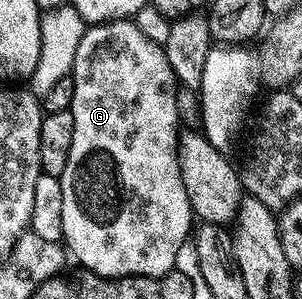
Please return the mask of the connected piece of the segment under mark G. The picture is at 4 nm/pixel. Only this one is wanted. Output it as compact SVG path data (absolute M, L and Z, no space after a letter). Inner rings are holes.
M130 18L116 19L114 22L96 23L88 26L81 37L81 45L77 45L75 70L73 72L75 88L71 112L73 113L73 149L69 149L69 161L65 165L65 173L61 176L63 184L61 193L61 213L63 214L63 237L68 252L75 254L75 259L92 275L105 279L122 279L125 275L166 275L177 261L177 253L181 245L188 242L191 231L193 212L191 202L185 193L185 185L179 168L179 99L175 96L177 80L173 69L166 59L164 48L149 39L141 31L135 21Z

